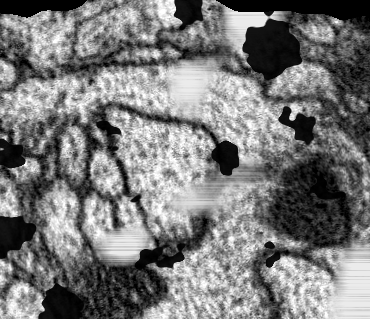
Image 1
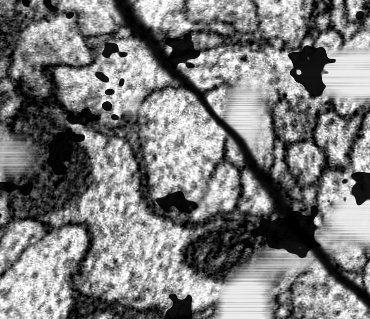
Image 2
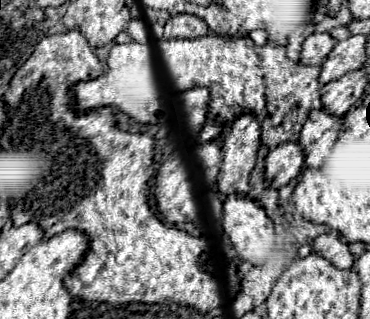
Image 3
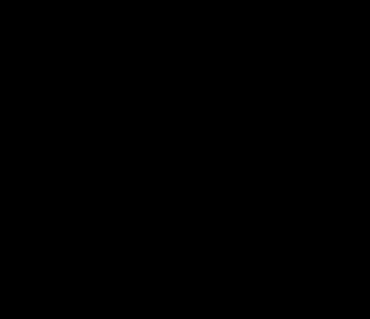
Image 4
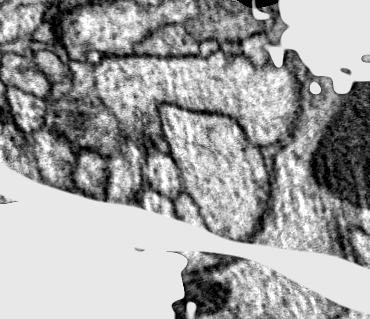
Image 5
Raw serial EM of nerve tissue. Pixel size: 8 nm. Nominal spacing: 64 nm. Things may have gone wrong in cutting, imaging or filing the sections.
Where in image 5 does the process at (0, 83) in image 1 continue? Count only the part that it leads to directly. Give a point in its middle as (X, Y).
(49, 62)

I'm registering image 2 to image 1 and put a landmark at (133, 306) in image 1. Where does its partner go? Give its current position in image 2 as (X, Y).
(221, 270)

